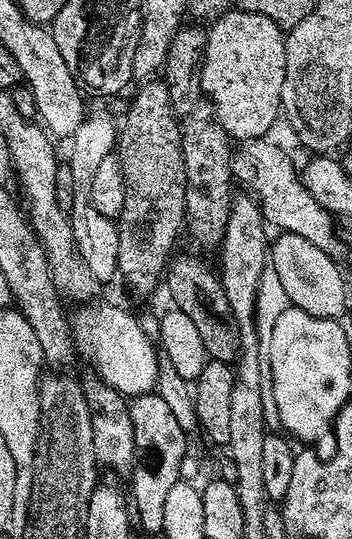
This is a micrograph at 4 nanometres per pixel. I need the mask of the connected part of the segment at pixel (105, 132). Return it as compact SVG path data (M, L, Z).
M104 112L85 115L82 126L70 138L72 144L72 157L67 157L66 163L70 166L70 175L74 178L74 206L70 209L70 219L74 230L74 242L78 246L78 254L90 266L94 275L107 278L117 275L116 263L118 262L118 236L117 221L106 218L94 210L92 191L94 190L94 170L98 165L113 155L117 147L118 124Z

